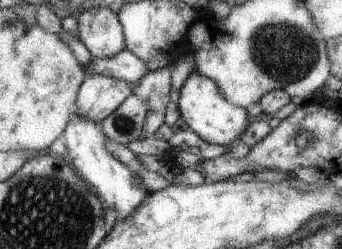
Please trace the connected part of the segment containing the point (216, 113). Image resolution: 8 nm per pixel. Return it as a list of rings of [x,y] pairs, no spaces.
[[[197,71],[192,72],[181,89],[178,97],[178,111],[180,118],[188,125],[188,127],[201,137],[204,141],[211,144],[229,144],[236,138],[239,138],[248,123],[247,111],[240,106],[230,103],[218,89],[218,84],[214,83],[210,78],[200,75]]]

